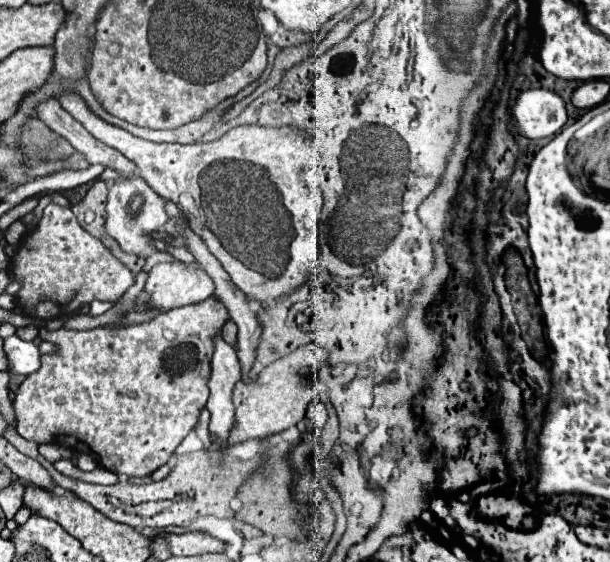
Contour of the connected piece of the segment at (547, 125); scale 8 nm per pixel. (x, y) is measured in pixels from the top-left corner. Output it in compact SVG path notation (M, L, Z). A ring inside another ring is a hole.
M546 88L526 90L516 98L512 114L518 118L518 128L528 138L544 138L560 132L566 124L566 102L560 94Z

